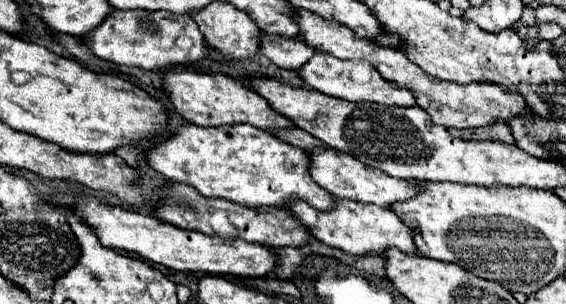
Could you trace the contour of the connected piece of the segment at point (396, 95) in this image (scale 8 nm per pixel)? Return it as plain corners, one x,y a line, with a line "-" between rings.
316,52
300,70
298,76
304,80
306,86
334,96
342,98
348,102
376,102
376,104
386,104
386,106
414,106
416,100
410,90
406,88
396,88
392,82
382,80
376,68
372,64
364,64
364,60
340,60
334,56
328,56
324,52

